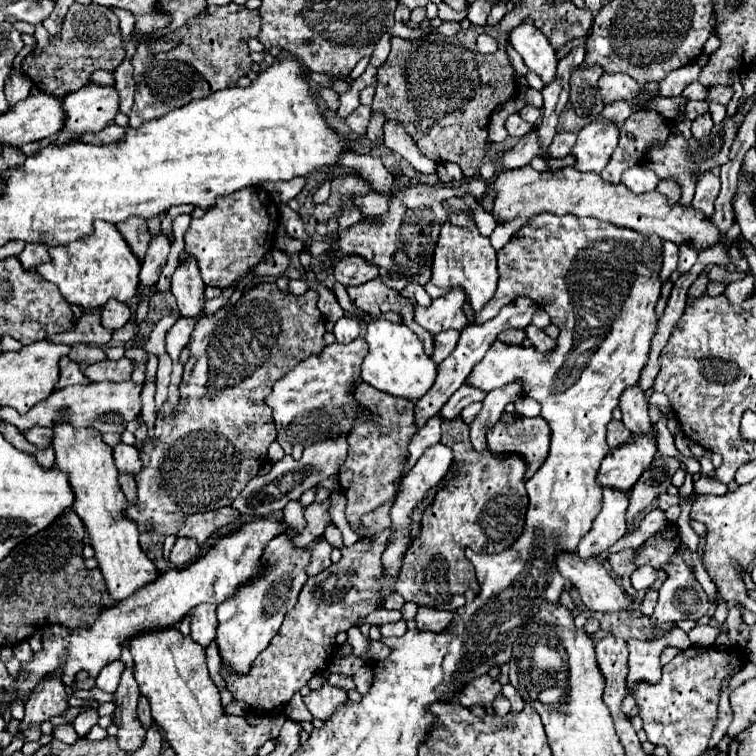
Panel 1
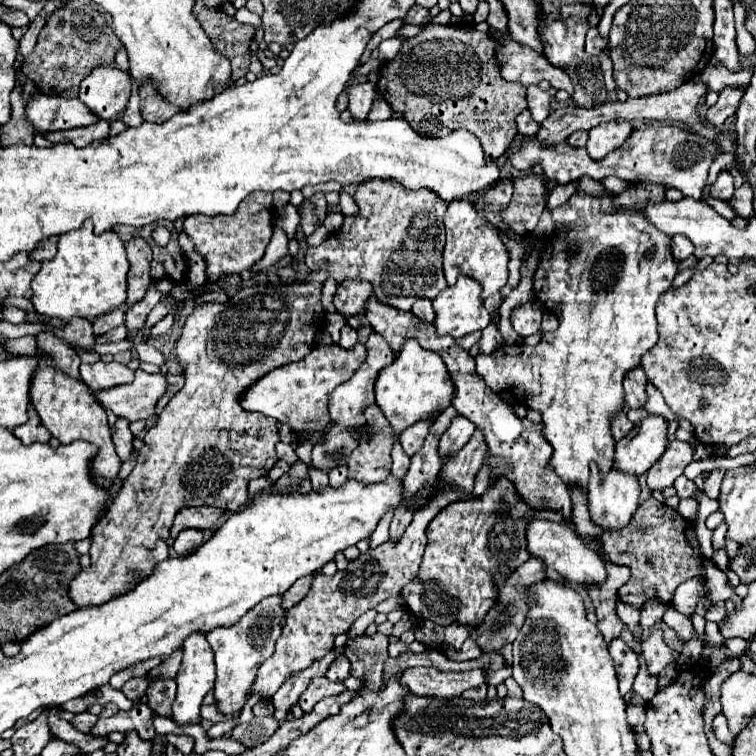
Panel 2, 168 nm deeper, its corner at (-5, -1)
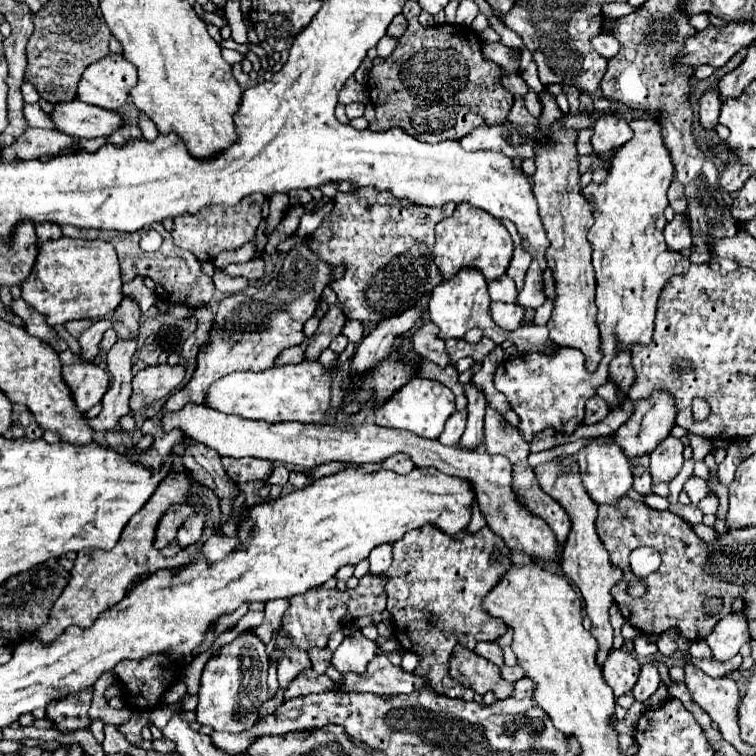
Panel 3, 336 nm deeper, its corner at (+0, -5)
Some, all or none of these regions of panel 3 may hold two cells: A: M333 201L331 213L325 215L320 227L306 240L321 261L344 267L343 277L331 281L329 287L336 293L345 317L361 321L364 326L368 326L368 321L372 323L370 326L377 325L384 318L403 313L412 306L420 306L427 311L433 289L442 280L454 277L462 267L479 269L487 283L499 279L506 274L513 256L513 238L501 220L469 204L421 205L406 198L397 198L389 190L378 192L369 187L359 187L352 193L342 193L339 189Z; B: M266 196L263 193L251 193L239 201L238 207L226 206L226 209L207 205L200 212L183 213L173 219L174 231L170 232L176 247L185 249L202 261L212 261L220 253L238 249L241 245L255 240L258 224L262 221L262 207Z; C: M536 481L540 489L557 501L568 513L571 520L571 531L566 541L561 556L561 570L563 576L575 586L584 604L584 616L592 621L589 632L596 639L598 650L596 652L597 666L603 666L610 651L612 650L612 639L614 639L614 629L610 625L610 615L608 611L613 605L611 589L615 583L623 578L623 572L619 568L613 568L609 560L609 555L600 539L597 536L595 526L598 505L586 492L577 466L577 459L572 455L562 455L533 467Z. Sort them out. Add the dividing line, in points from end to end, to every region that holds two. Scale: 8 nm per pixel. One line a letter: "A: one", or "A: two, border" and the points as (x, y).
A: two, border (457, 204), (453, 213), (440, 220), (434, 228), (431, 257), (443, 279)
B: one
C: one

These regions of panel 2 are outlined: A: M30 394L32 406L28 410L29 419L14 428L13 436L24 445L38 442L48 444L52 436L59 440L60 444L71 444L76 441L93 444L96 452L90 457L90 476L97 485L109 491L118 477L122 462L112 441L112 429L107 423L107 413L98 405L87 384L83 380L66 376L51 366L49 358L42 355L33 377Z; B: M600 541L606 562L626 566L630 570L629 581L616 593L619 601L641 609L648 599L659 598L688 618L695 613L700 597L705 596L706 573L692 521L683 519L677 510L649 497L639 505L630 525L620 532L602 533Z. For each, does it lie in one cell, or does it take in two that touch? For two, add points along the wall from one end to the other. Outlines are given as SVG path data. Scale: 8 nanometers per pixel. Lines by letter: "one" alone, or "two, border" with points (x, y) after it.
A: two, border (32, 405), (40, 418), (40, 422), (52, 435)
B: two, border (703, 577), (692, 576), (684, 580), (674, 590), (671, 599), (672, 603)

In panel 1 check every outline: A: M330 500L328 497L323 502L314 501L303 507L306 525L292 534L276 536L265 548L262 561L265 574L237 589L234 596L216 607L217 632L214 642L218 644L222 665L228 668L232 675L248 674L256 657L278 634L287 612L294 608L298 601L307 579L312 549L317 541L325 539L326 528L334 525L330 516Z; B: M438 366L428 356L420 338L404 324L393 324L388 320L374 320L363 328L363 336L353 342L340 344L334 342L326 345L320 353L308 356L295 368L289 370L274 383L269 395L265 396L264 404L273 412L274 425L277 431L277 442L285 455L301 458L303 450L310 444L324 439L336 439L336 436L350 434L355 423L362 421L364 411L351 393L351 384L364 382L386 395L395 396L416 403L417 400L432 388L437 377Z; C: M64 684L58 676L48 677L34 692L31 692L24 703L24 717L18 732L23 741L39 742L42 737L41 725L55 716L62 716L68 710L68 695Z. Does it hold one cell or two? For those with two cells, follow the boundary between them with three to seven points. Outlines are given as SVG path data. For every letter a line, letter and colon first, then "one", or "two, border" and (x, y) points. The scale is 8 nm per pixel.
A: two, border (291, 534), (291, 541), (297, 546), (306, 546), (314, 543)
B: two, border (363, 335), (368, 350), (361, 363), (360, 381)
C: one

